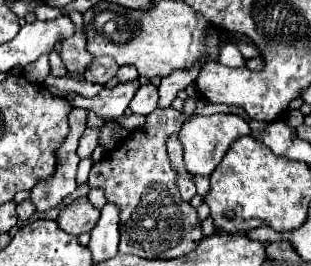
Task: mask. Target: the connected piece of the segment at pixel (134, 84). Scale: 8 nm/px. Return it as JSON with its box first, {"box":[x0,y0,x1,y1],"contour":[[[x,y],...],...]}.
{"box":[67,79,139,121],"contour":[[[139,79],[119,83],[113,89],[103,87],[103,91],[93,99],[85,99],[85,97],[67,97],[67,99],[71,101],[73,107],[91,109],[101,119],[107,121],[107,119],[117,119],[117,117],[121,117],[125,113],[125,109],[129,107],[129,101],[133,99],[137,89],[139,89]]]}

